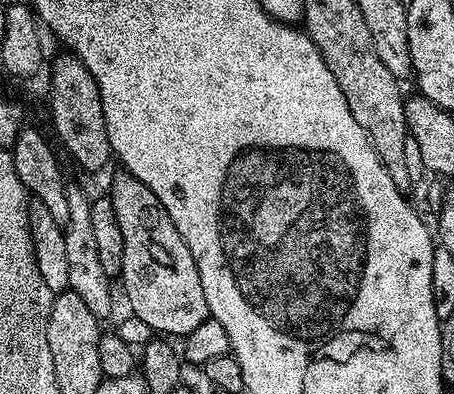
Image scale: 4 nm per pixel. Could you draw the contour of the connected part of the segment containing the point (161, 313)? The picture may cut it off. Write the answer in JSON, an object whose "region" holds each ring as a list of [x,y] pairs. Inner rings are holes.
{"region":[[[119,173],[110,183],[108,198],[116,212],[116,225],[124,237],[124,261],[120,282],[126,290],[130,311],[146,327],[162,337],[185,337],[210,318],[208,297],[200,285],[196,261],[180,237],[180,229],[168,217],[160,197],[136,177]]]}

